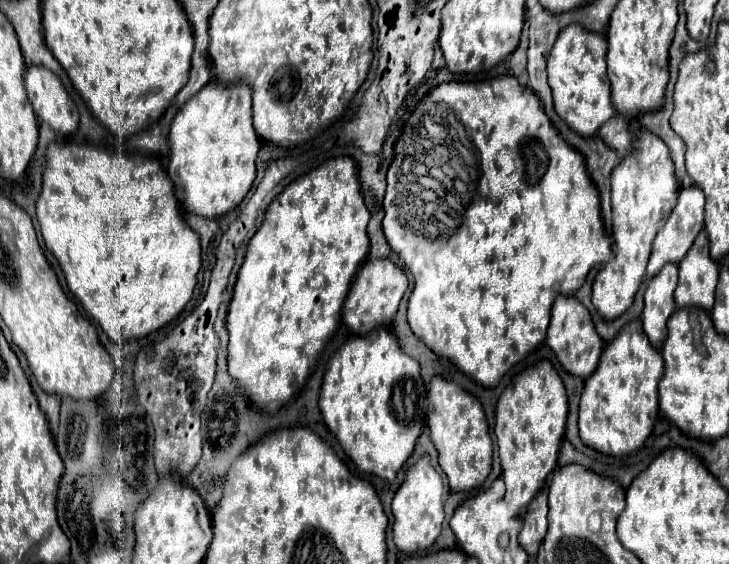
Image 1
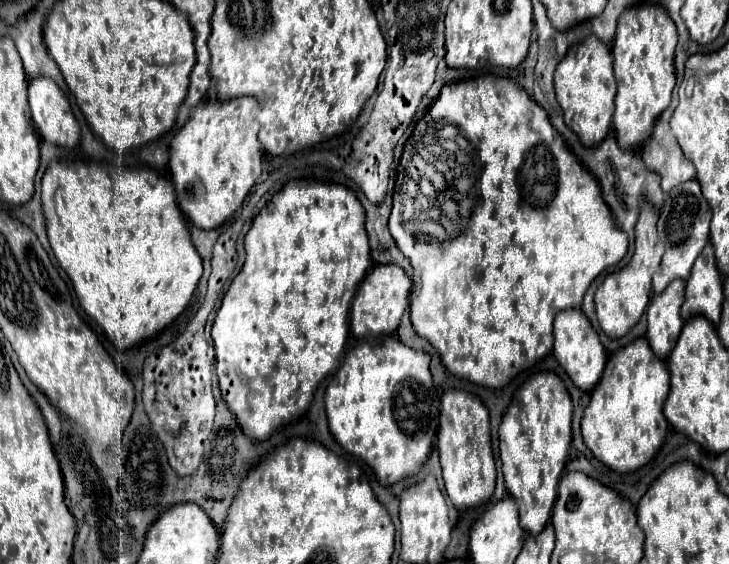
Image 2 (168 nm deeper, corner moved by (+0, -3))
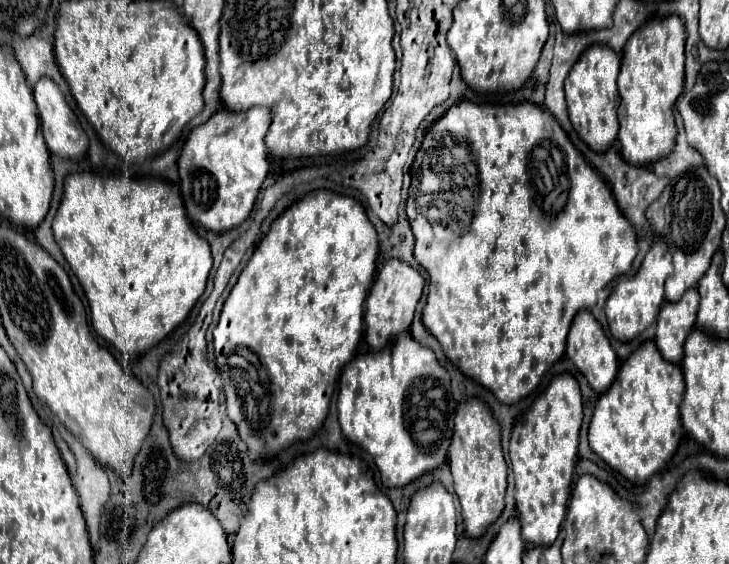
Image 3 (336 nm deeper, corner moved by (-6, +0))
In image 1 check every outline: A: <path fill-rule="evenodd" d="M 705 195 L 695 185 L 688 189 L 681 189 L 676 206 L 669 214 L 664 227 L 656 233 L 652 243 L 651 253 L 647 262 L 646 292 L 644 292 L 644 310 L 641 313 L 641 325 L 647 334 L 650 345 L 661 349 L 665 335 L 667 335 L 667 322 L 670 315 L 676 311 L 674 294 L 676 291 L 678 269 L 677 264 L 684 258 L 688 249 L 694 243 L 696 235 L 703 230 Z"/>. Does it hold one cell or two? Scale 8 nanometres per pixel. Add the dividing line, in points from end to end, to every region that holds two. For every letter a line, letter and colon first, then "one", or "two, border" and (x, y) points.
A: two, border (676, 265), (673, 262), (667, 261), (651, 277), (646, 279)

